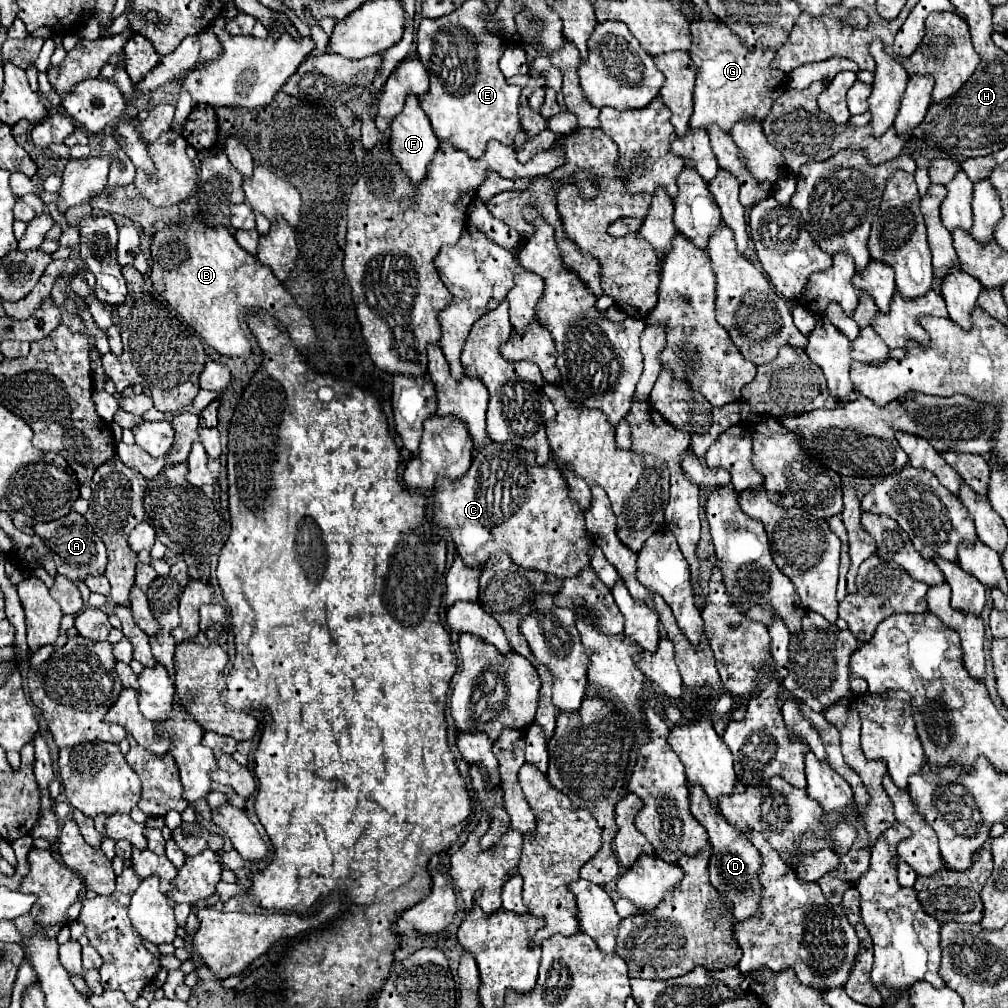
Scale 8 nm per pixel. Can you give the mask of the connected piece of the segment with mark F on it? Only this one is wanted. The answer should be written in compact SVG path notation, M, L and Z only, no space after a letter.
M407 96L405 108L391 122L391 142L389 142L389 148L391 148L397 164L401 166L401 170L409 176L409 182L413 186L419 186L425 180L425 176L427 176L427 168L429 168L429 162L433 160L437 148L439 148L439 140L433 134L431 124L429 124L429 118L421 110L419 100L415 96Z

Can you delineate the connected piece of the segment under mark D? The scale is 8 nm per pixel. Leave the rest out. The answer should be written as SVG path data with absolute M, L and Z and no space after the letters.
M691 786L691 814L695 820L707 830L709 842L713 848L711 860L709 860L709 880L713 888L733 904L733 920L731 920L731 930L735 932L735 924L749 920L751 916L761 914L761 882L759 882L759 870L761 870L761 856L757 848L735 828L731 826L721 814L717 814L705 792L699 786Z

